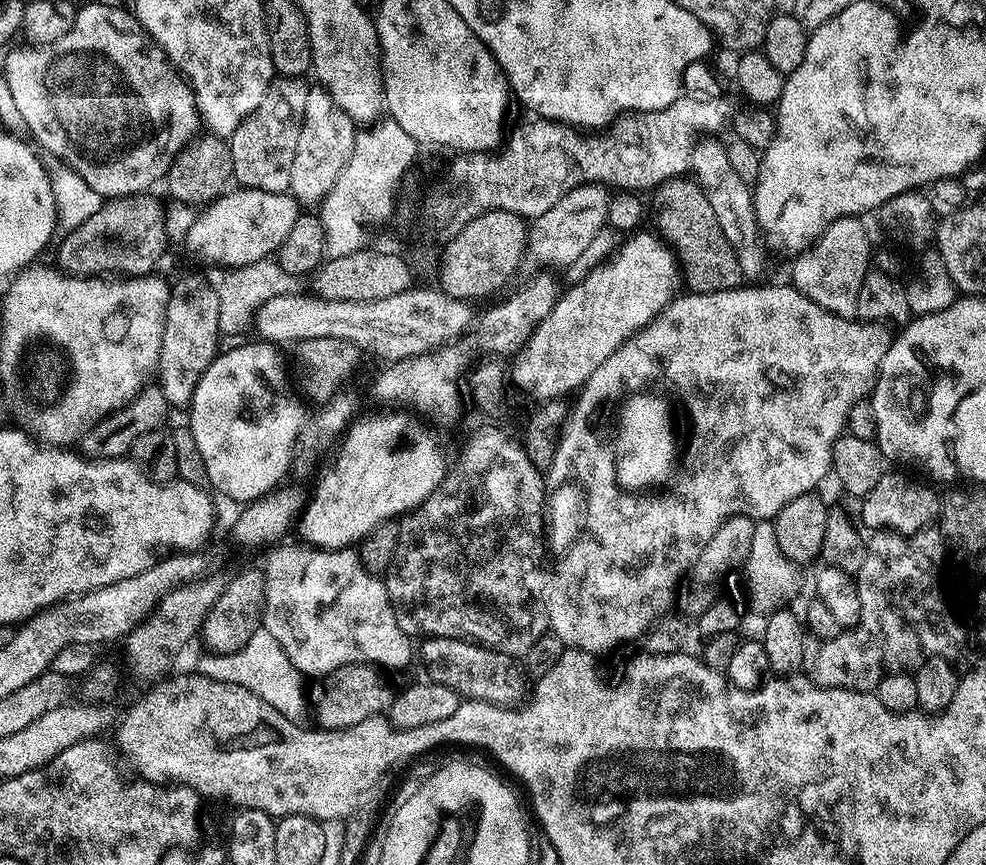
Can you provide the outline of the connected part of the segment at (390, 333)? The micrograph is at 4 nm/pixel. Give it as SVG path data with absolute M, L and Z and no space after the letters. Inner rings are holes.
M410 286L402 294L394 294L394 298L358 302L324 300L321 296L304 296L300 292L280 294L260 307L254 328L260 331L261 341L277 346L292 346L310 338L342 338L349 340L361 353L369 352L383 362L391 362L434 352L446 344L459 341L463 337L460 335L468 327L468 331L473 327L473 305L469 301L454 298L436 286L416 287Z

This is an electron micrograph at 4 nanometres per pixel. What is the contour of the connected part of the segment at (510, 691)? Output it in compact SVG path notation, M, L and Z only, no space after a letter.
M429 636L421 644L424 645L421 648L419 645L418 660L424 663L424 668L428 671L427 679L431 683L450 686L450 690L454 690L461 698L501 706L516 706L525 699L525 669L504 652L486 648L482 644L474 644L471 640L445 636Z

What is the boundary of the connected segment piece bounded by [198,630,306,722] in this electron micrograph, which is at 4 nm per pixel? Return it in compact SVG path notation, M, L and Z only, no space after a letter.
M257 630L250 634L250 642L242 646L242 650L231 652L225 656L219 654L204 654L200 660L199 675L209 676L218 682L241 684L246 690L258 694L262 702L270 702L283 711L291 720L300 722L304 716L304 683L305 677L286 658L286 650L278 646L278 638L274 634Z

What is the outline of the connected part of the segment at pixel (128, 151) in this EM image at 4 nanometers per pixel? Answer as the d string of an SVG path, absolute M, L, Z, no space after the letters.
M88 4L81 7L74 18L74 26L66 30L56 40L41 43L32 48L13 47L8 57L4 60L2 75L9 83L11 95L18 106L18 113L24 122L24 128L32 131L32 136L54 156L61 156L63 163L72 168L85 180L94 192L102 198L115 198L118 196L134 196L138 192L148 192L151 184L156 184L167 177L174 158L188 144L192 143L194 137L201 131L202 119L200 110L196 107L196 95L192 92L188 81L173 68L168 60L168 55L156 45L156 41L144 31L142 25L137 22L135 16L127 7L115 8L112 4Z

